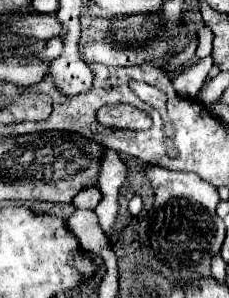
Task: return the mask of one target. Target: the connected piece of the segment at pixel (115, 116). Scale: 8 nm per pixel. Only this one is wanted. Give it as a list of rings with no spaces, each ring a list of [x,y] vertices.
[[[125,103],[100,108],[97,119],[101,125],[117,125],[131,131],[142,131],[152,125],[151,118],[145,112]]]

